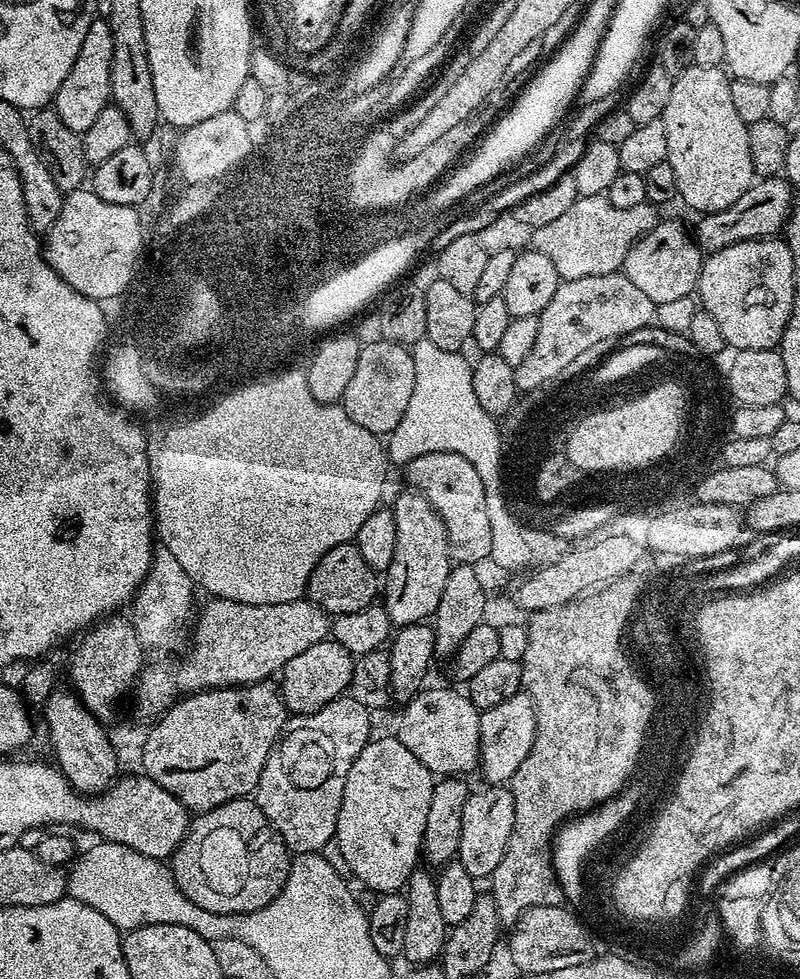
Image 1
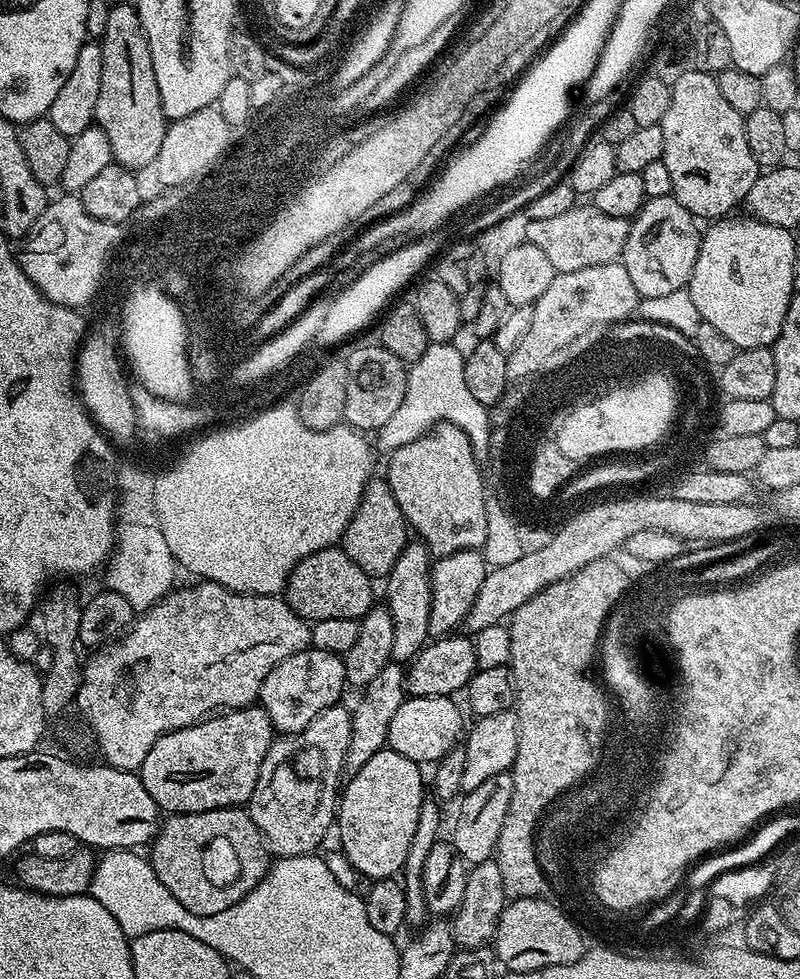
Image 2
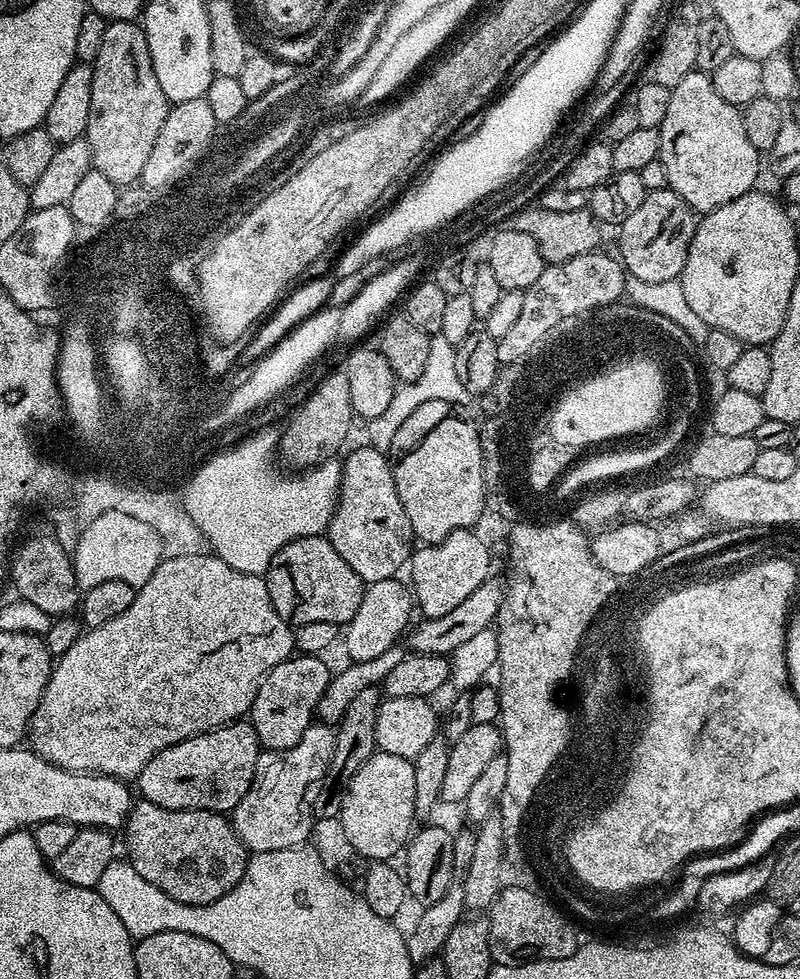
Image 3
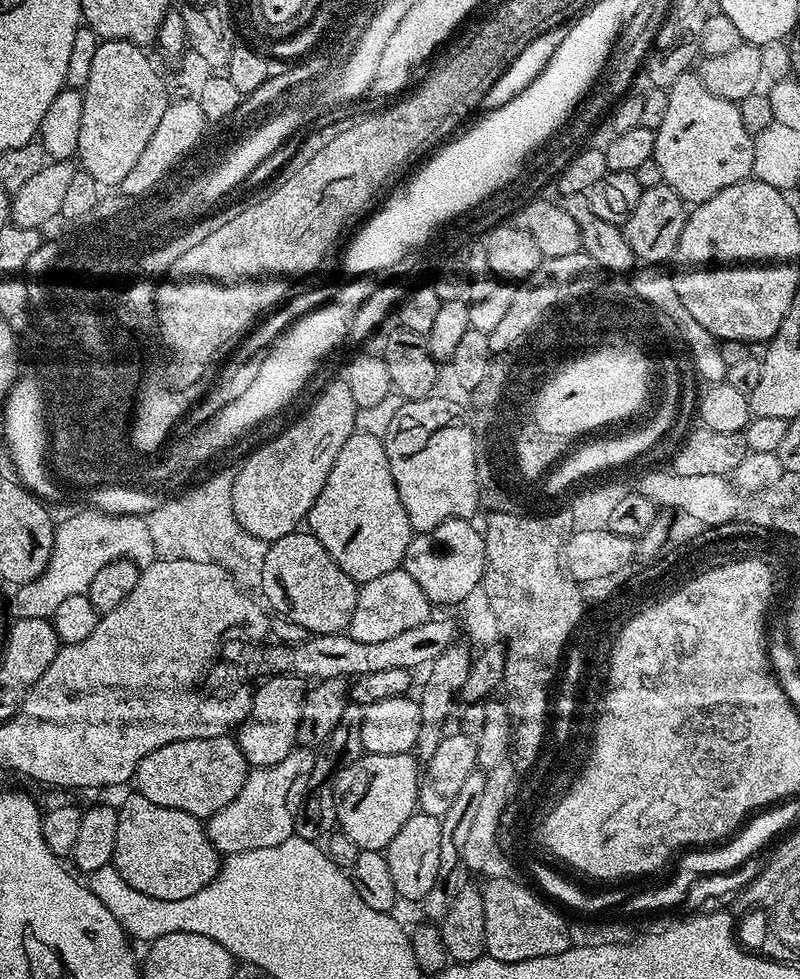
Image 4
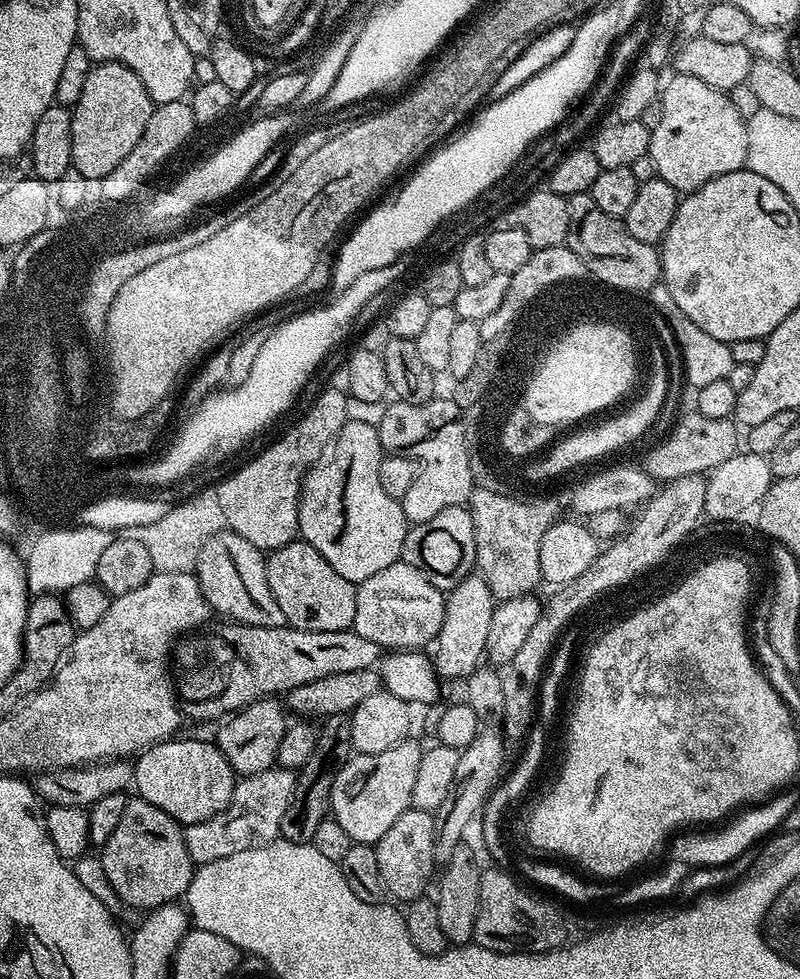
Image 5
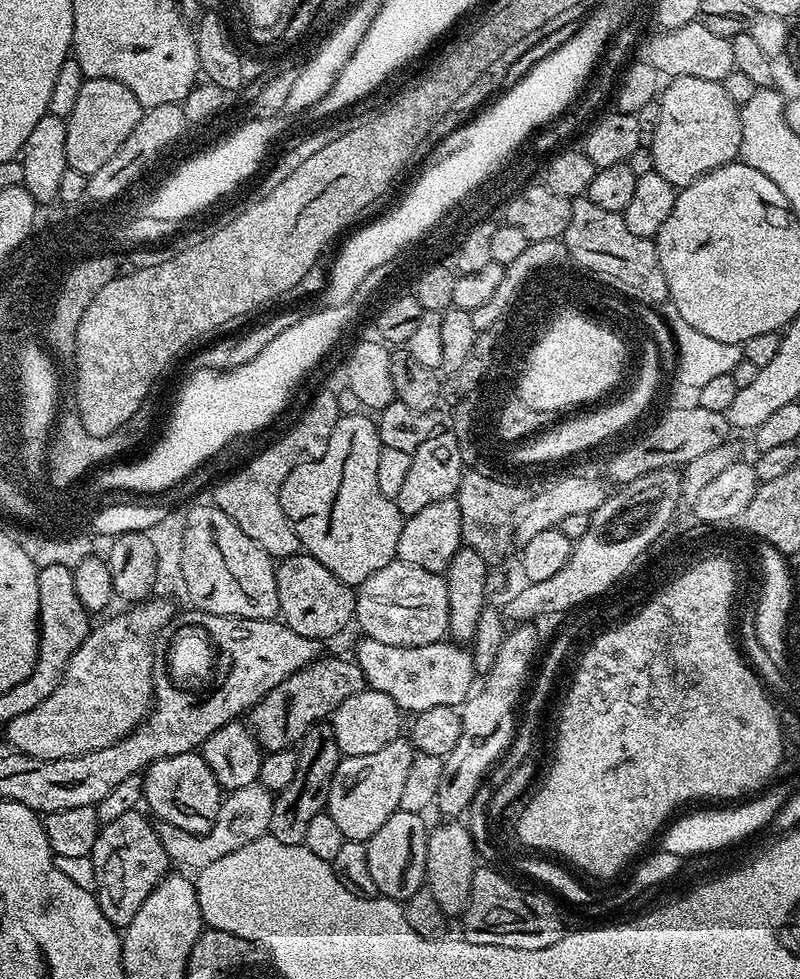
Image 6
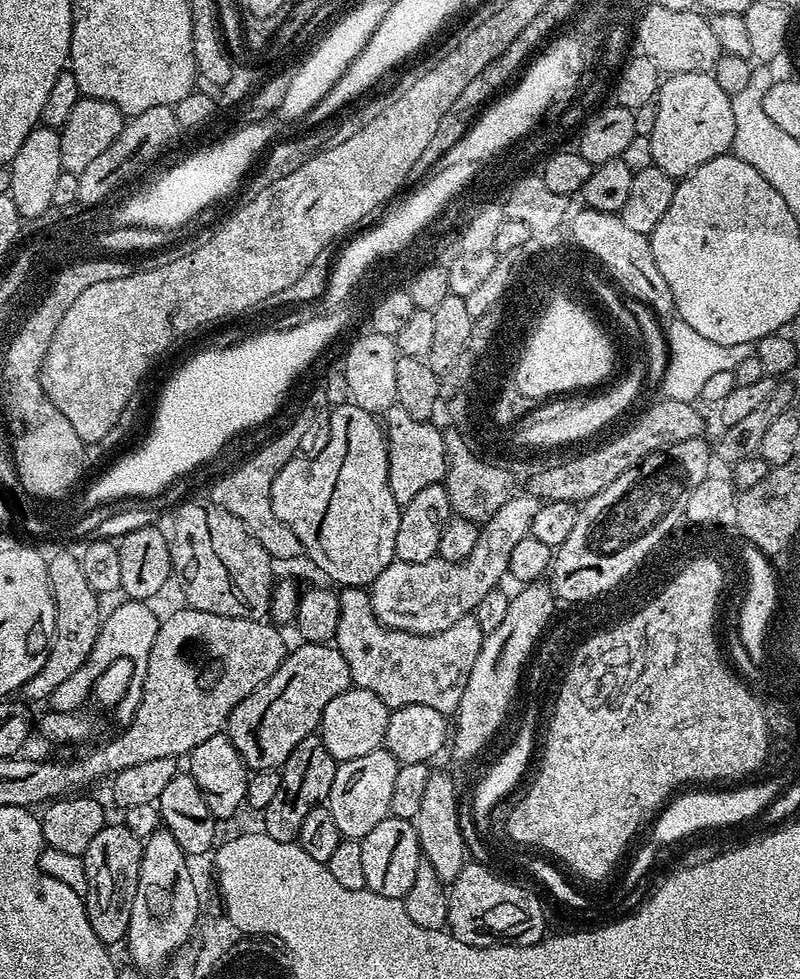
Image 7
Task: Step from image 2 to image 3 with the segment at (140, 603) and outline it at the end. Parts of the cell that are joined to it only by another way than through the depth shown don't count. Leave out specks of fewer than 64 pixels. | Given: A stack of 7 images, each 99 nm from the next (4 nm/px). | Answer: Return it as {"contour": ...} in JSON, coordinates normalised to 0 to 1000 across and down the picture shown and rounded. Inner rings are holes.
{"contour":[[[133,522],[109,532],[90,560],[95,596],[101,604],[110,604],[133,593],[155,593],[175,600],[191,588],[205,570],[205,557],[198,543],[168,525]]]}

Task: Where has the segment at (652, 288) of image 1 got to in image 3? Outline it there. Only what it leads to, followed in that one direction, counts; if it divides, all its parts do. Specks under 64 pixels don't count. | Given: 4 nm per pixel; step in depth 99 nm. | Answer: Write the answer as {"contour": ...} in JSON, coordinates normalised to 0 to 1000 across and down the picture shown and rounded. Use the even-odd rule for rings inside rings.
{"contour":[[[833,191],[810,196],[808,202],[803,202],[803,210],[798,210],[798,215],[793,215],[783,227],[773,230],[773,261],[784,281],[803,284],[803,288],[849,286],[858,272],[858,259],[863,255],[871,228],[871,218],[843,193]]]}

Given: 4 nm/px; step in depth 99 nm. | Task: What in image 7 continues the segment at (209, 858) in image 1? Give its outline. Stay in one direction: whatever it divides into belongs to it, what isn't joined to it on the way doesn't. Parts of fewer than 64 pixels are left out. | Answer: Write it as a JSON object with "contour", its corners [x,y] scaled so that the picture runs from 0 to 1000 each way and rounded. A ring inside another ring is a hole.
{"contour":[[[153,840],[131,841],[105,869],[105,928],[126,962],[136,966],[154,961],[163,946],[163,925],[173,909],[173,889],[178,880],[178,859],[163,852]]]}

